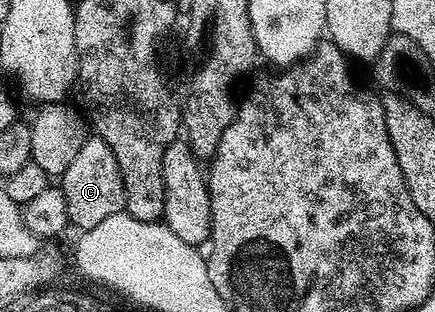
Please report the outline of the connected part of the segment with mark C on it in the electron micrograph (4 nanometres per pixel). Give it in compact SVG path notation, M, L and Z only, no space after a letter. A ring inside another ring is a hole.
M95 136L86 138L78 151L78 156L74 157L62 175L62 189L66 196L68 221L73 227L77 226L77 231L83 232L94 228L94 224L102 224L106 216L114 216L124 210L122 172L106 140Z

